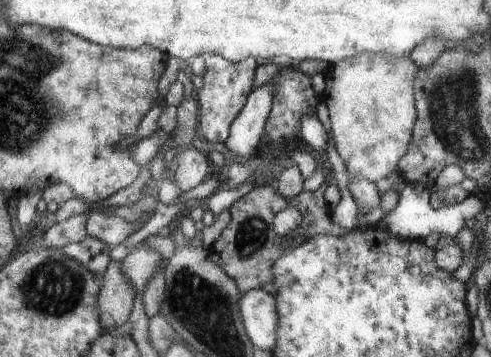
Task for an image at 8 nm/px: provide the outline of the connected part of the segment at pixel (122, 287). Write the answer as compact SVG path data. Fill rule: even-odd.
M113 260L101 276L100 286L102 288L98 295L99 324L105 332L130 320L136 290L122 273L121 262Z

